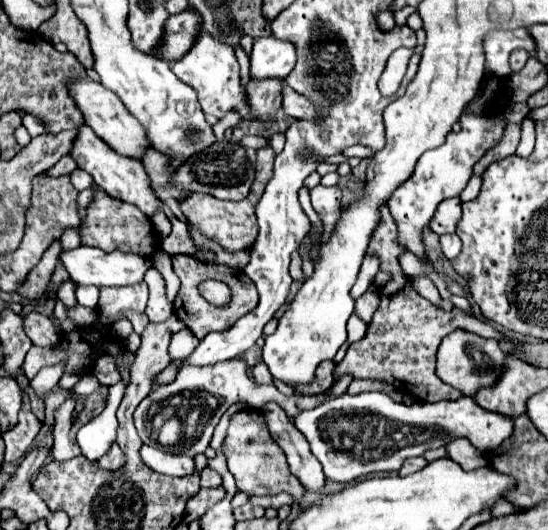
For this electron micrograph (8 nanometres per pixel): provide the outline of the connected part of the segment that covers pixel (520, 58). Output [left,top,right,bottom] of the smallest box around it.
[511,50,531,72]

